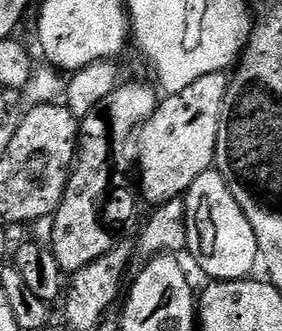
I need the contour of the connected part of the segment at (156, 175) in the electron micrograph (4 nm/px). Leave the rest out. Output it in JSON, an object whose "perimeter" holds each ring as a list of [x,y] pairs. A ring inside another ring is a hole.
{"perimeter":[[[227,71],[206,74],[206,78],[198,78],[198,82],[186,86],[186,90],[173,96],[165,95],[157,103],[152,117],[144,121],[138,133],[138,192],[143,199],[145,196],[149,200],[149,205],[159,206],[171,200],[181,199],[194,182],[194,178],[198,178],[198,174],[213,171],[216,162],[220,103],[224,101],[229,79]]]}

